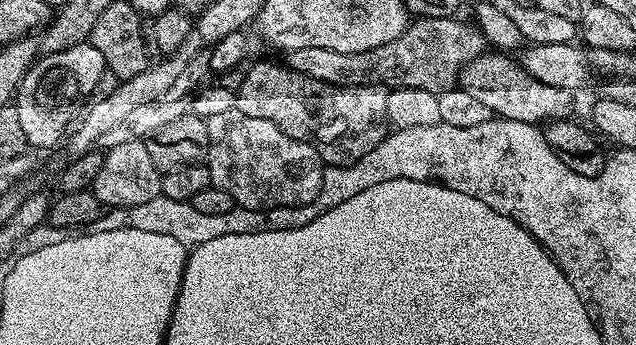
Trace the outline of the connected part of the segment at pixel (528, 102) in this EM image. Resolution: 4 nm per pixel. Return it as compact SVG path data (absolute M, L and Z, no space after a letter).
M483 52L462 68L457 77L458 85L469 96L474 96L485 104L488 112L518 122L548 124L559 119L566 119L571 114L572 91L545 84L529 72L523 70L518 61L510 62L503 52Z

